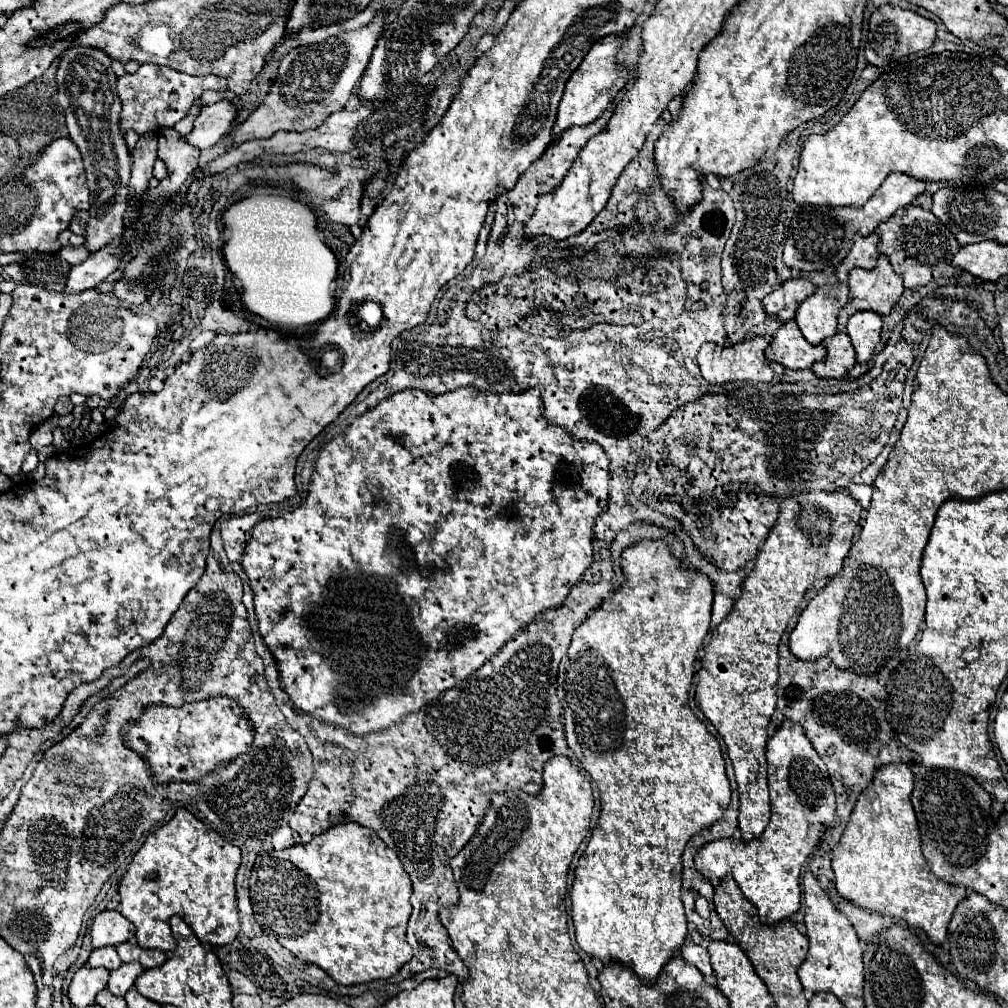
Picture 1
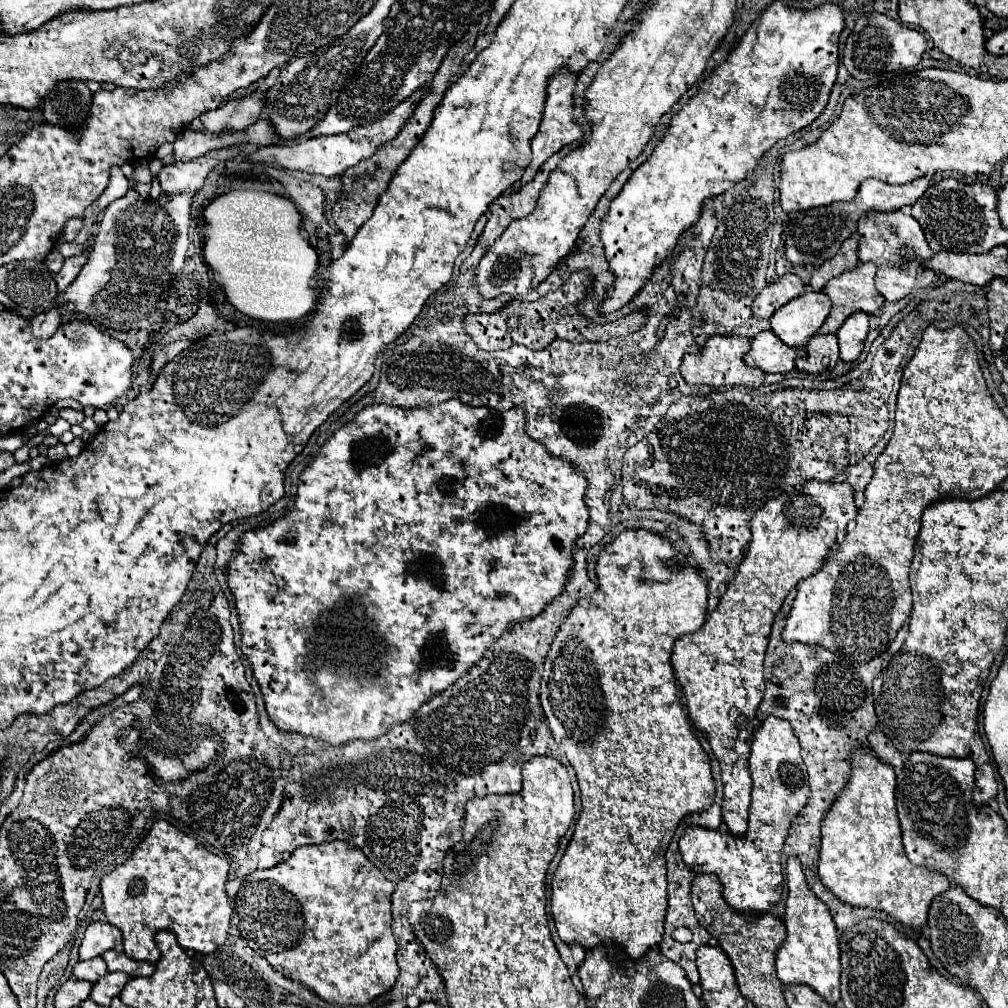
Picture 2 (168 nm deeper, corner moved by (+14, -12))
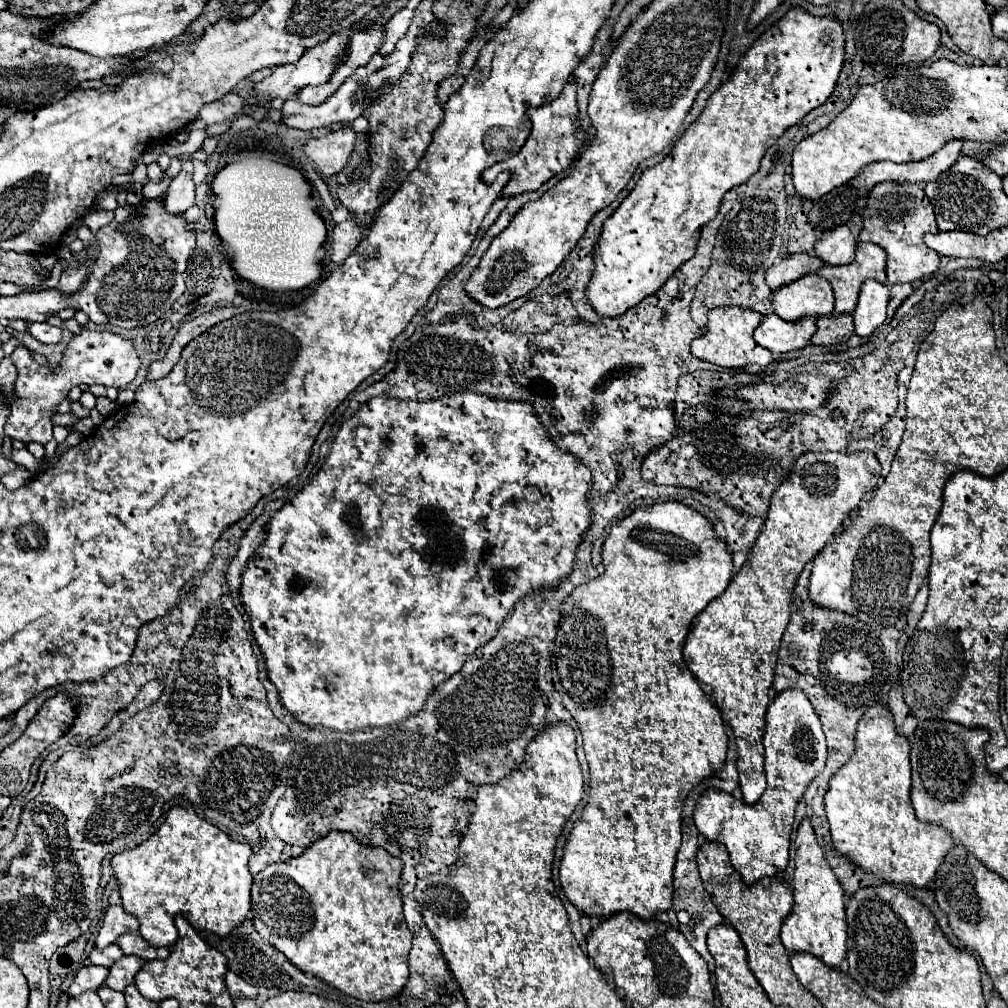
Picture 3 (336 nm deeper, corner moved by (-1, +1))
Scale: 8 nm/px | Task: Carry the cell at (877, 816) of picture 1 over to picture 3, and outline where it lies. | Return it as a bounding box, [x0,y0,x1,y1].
[824,705,956,889]

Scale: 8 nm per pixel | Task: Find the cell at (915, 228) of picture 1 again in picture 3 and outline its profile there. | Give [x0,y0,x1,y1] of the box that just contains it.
[860,183,940,283]

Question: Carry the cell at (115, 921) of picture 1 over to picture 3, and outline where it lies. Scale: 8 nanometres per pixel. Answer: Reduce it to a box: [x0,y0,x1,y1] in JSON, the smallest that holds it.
[96,905,138,949]

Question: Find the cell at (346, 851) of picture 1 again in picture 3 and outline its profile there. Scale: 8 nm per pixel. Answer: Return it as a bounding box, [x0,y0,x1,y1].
[252,831,412,1001]

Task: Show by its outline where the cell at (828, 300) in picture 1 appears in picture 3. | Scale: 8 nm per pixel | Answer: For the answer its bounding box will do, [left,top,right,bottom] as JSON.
[772,273,834,321]

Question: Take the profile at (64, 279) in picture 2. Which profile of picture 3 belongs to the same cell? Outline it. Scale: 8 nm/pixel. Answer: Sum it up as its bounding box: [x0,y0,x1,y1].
[58,263,86,293]

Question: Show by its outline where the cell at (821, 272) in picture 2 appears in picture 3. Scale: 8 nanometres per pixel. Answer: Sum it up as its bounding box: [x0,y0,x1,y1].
[814,217,862,267]

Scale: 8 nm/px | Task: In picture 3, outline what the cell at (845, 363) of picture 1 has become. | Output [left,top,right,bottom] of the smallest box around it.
[812,313,854,345]

